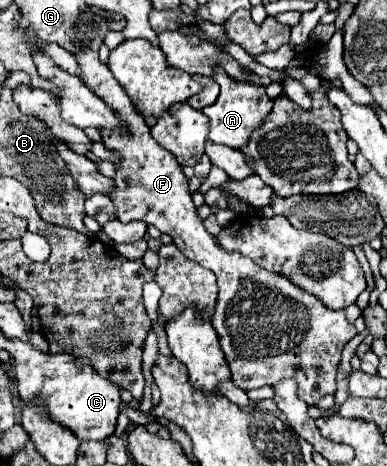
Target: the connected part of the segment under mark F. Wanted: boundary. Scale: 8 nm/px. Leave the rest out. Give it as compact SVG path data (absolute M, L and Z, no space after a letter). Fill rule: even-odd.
M86 50L76 52L74 56L78 60L78 72L84 76L84 84L116 112L128 130L126 134L102 132L106 148L114 148L122 156L114 176L116 192L112 194L116 218L122 222L144 220L146 224L154 224L176 242L186 258L216 274L220 294L212 326L220 336L222 352L232 370L232 382L242 390L250 390L274 384L280 378L294 378L302 400L310 406L324 394L334 394L340 354L356 334L356 328L346 320L346 312L326 308L314 294L304 292L286 280L286 276L258 268L258 264L240 252L226 252L216 236L204 228L190 192L186 190L188 180L182 174L182 166L152 138L150 128L134 110L122 86L98 60L98 52ZM314 368L322 368L322 372L318 374Z

